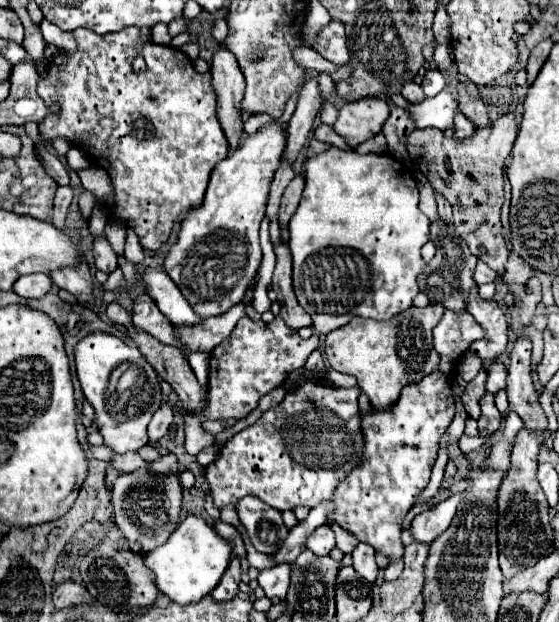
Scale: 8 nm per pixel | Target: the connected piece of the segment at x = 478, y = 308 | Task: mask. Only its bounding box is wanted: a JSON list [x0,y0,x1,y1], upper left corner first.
[466,285,508,365]

